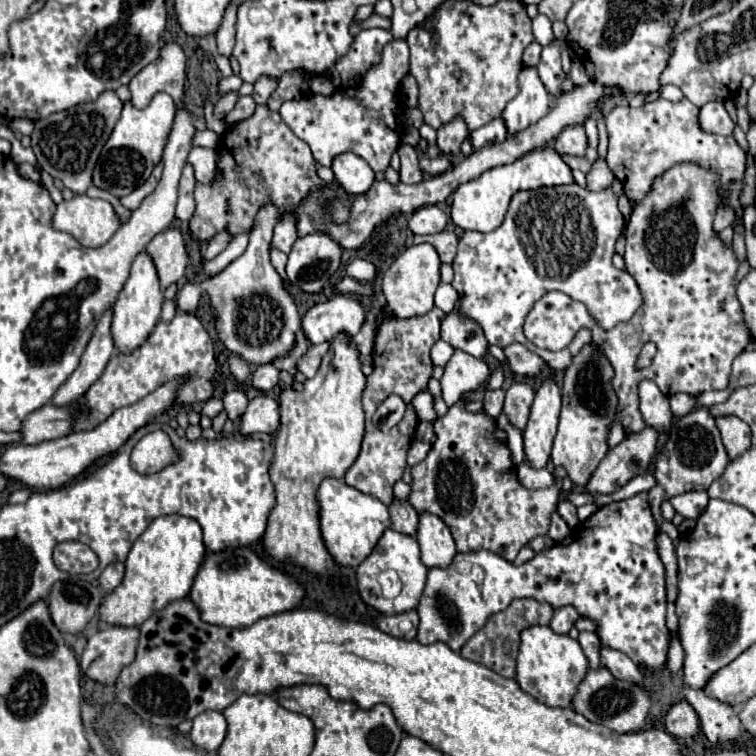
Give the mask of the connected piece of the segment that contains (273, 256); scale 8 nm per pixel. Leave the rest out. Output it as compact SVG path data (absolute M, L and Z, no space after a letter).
M272 246L270 247L270 261L284 282L288 282L286 276L287 255Z

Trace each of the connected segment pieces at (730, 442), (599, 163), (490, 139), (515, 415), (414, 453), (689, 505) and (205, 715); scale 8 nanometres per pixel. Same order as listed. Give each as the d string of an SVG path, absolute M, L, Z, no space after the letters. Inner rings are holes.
M718 416L716 426L722 434L722 442L730 458L736 458L746 448L750 448L750 426L738 416Z
M598 156L598 158L594 160L590 172L586 174L586 188L588 188L588 190L602 190L602 188L610 186L612 180L614 180L614 174L610 172L606 160Z
M502 118L492 120L490 124L470 132L470 142L472 142L474 150L484 148L484 146L494 144L494 142L502 142L502 140L506 140L506 124Z
M514 380L510 384L510 388L506 390L504 412L508 414L510 422L520 430L526 428L532 400L534 400L534 388L532 388L532 384L528 384L524 380Z
M414 440L414 442L410 444L410 452L408 452L408 460L406 460L408 466L414 466L414 464L422 462L422 460L426 458L428 450L430 450L430 444L426 444L426 442L422 442L422 440Z
M696 490L696 492L684 492L684 494L678 494L674 498L670 498L670 504L674 506L674 510L678 514L682 514L684 518L692 518L696 520L702 510L706 508L708 504L708 494L704 490Z
M216 710L202 712L192 720L190 740L198 748L206 752L216 752L224 736L226 736L226 718L222 716L222 712L216 712Z

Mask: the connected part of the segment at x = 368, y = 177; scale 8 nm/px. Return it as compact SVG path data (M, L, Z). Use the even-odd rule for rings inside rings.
M354 152L336 156L332 162L332 172L348 194L364 194L374 182L372 168Z

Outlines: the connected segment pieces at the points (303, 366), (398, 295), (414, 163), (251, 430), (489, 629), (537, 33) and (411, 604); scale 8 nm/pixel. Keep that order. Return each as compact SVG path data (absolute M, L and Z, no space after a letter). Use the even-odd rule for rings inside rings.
M324 342L324 344L318 344L318 346L310 346L308 352L306 352L306 354L298 360L298 364L296 364L298 372L304 374L306 378L312 378L312 376L316 374L318 366L320 366L322 356L328 352L328 346L330 346L330 342Z
M418 244L418 246L410 246L406 248L394 262L392 266L386 270L384 280L382 280L382 292L386 296L388 308L390 312L396 314L396 318L414 318L414 316L424 316L426 312L432 310L434 306L434 292L440 284L440 258L436 254L436 250L430 244Z
M398 150L400 154L400 182L404 184L418 184L422 182L424 174L420 170L420 164L418 164L418 154L416 150Z
M260 394L248 402L248 408L242 416L240 430L242 434L274 434L280 426L280 406L274 398Z
M518 598L506 610L492 614L490 620L462 646L460 654L468 660L484 664L486 668L498 672L504 678L514 678L516 676L516 654L518 654L518 644L520 644L520 632L524 628L534 626L534 624L550 624L552 612L554 612L554 608L546 602L540 602L534 598Z
M538 14L532 19L532 31L535 41L542 46L546 46L555 40L552 30L552 22L543 14Z
M386 528L382 538L378 540L376 548L372 550L372 554L358 566L356 570L356 580L358 580L358 592L362 596L362 600L376 608L378 612L382 614L402 614L402 612L408 612L408 610L414 610L420 602L420 596L424 592L424 586L426 586L426 566L422 564L420 560L420 548L418 548L418 542L414 536L408 536L408 534L402 534L402 532L394 532L392 528ZM382 570L396 570L400 580L402 580L402 592L400 596L396 596L394 600L386 600L380 592L380 586L378 586L378 574Z

